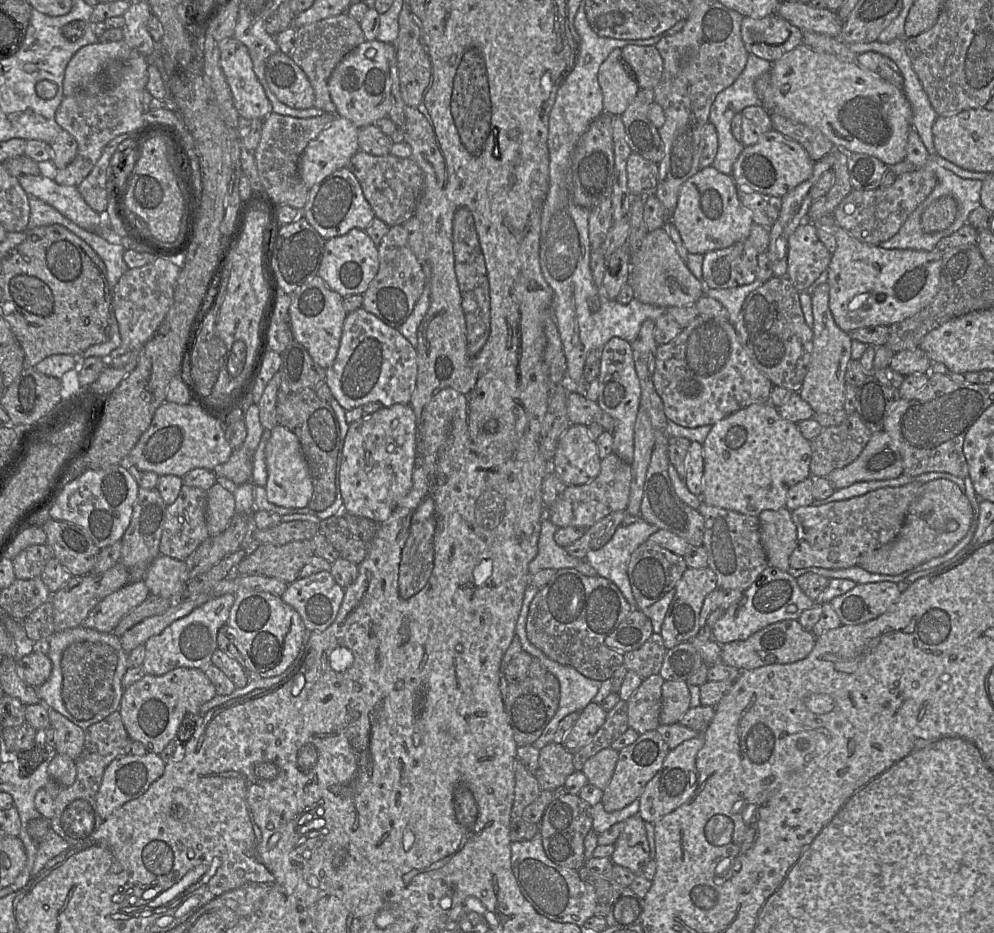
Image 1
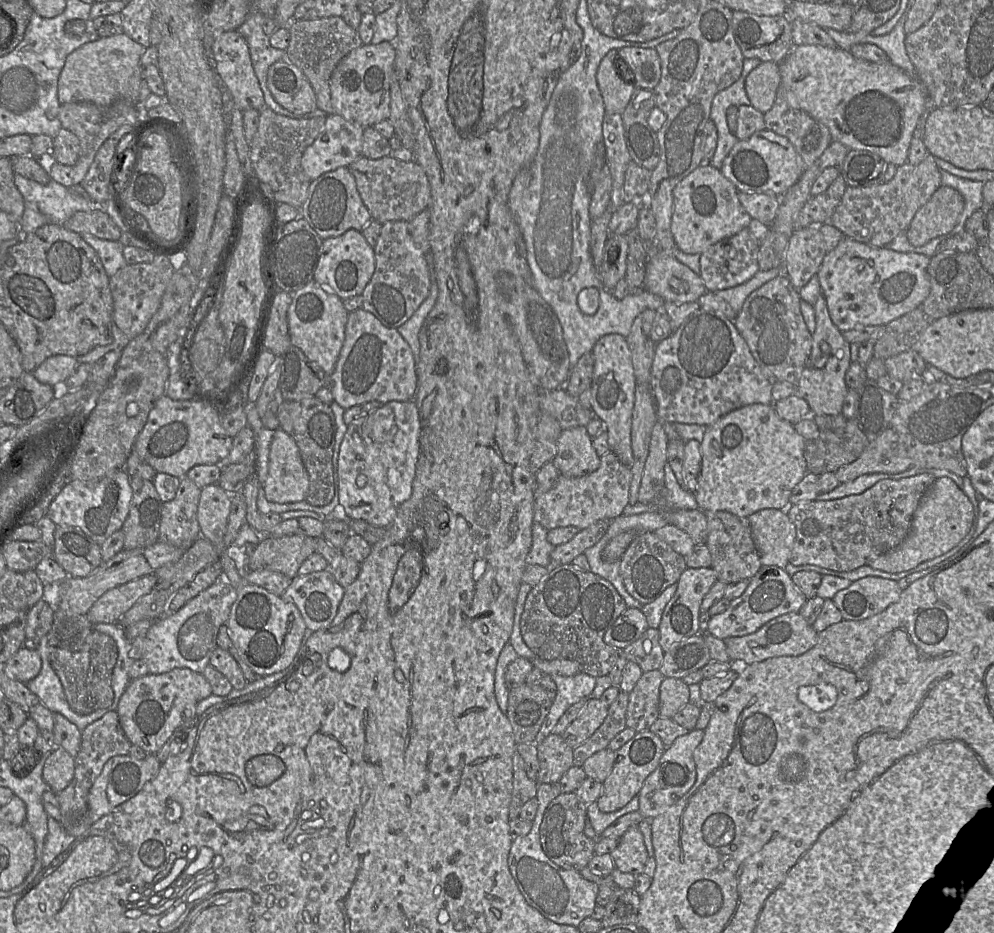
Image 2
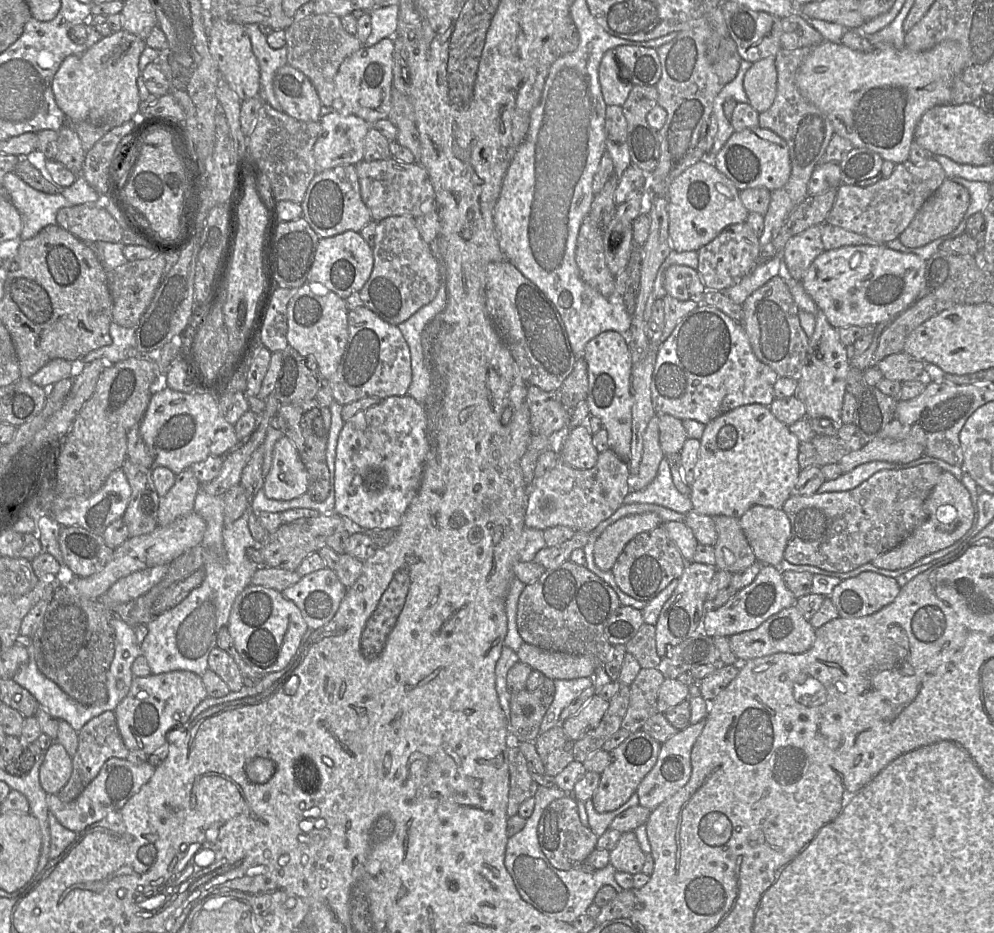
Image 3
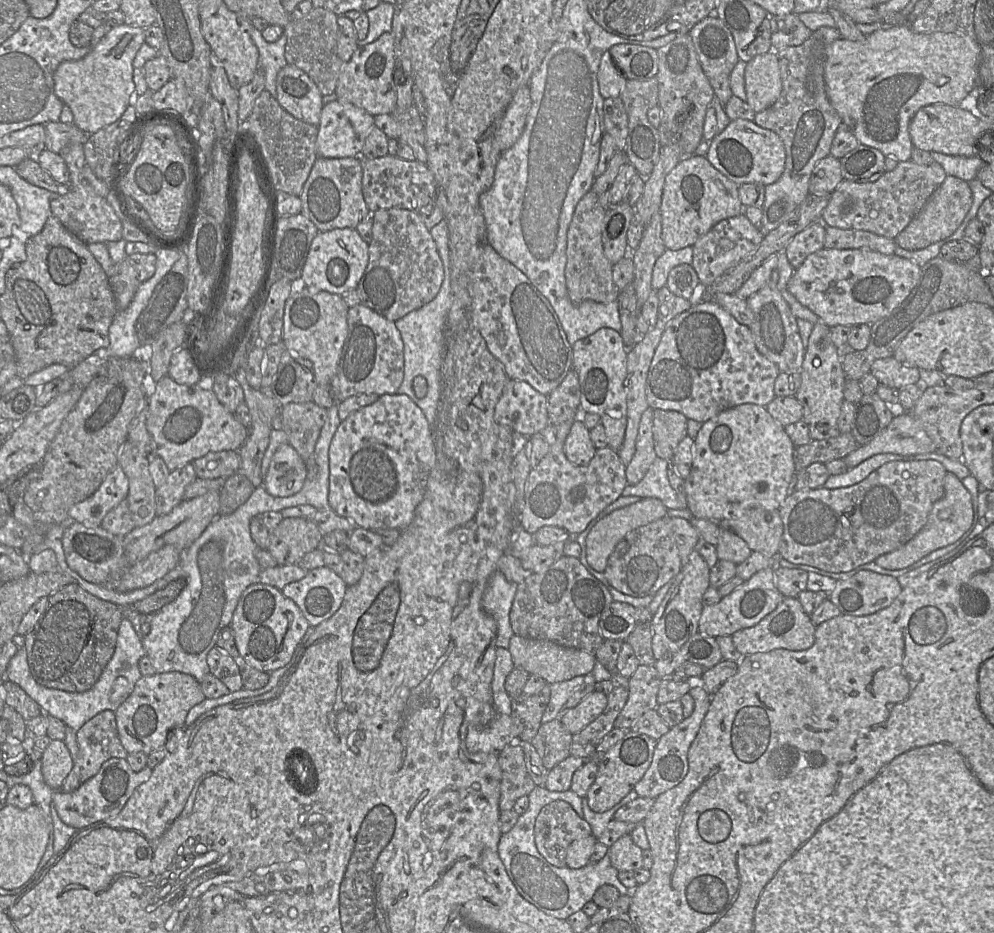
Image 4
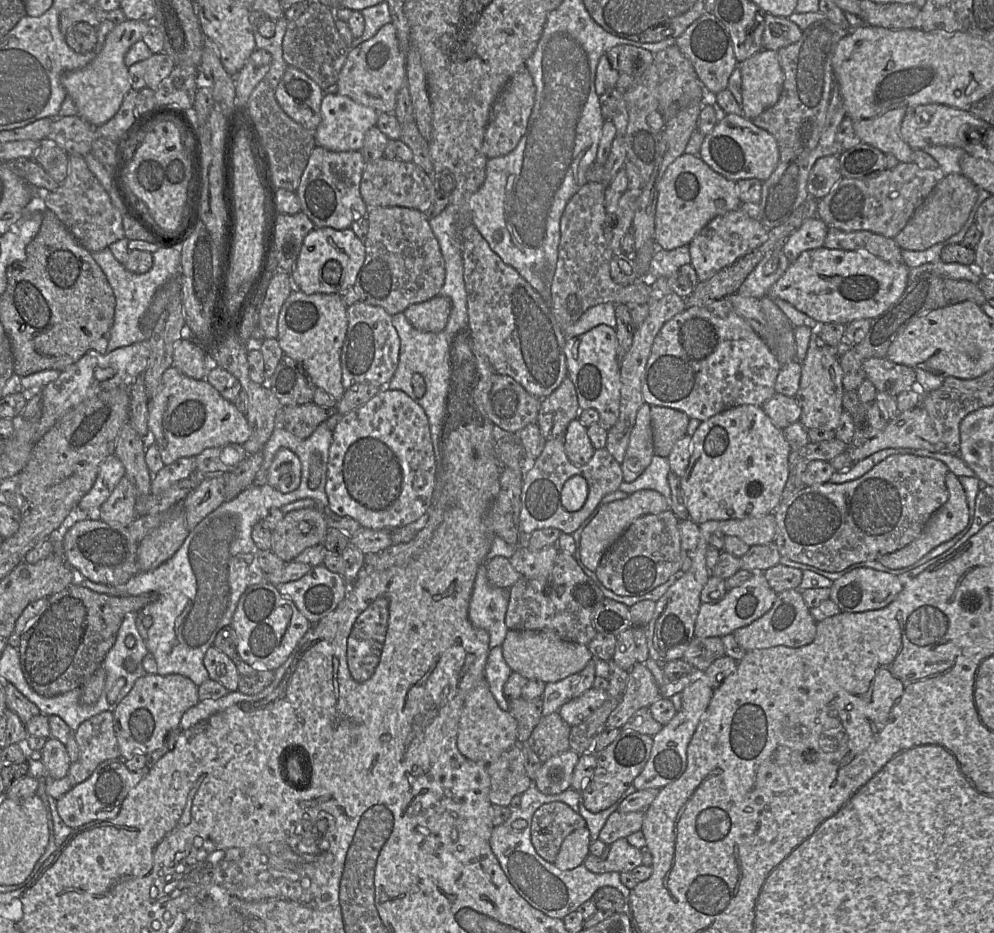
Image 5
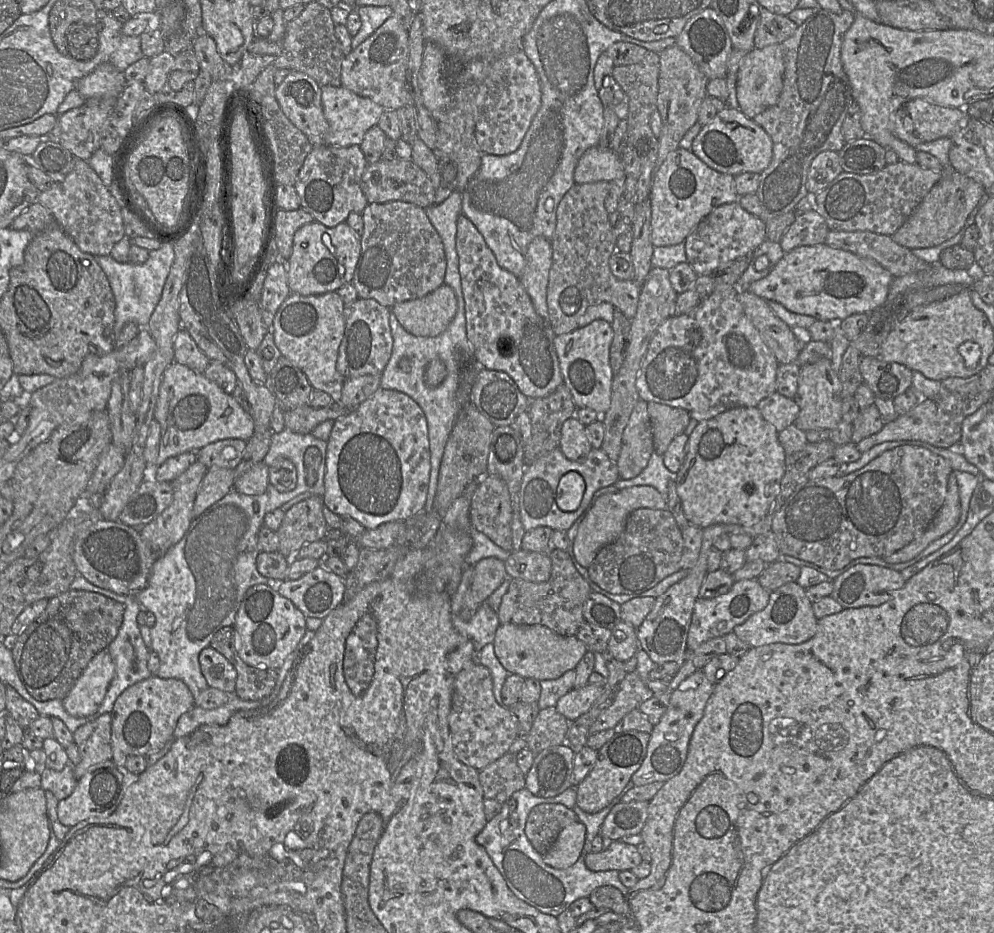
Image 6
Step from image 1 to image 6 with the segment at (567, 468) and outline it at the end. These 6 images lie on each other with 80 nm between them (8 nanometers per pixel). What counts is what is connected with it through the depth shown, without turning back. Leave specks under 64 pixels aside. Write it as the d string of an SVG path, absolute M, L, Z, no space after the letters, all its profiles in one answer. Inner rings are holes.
M576 416L563 423L559 448L567 459L577 463L583 463L594 448L589 440L586 425Z

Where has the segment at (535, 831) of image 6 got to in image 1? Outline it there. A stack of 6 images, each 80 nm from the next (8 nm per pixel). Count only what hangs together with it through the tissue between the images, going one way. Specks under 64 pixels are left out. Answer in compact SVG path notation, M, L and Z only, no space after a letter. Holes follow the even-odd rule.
M566 793L546 806L539 831L546 856L563 868L579 870L585 864L584 839L592 830L591 807L577 794Z

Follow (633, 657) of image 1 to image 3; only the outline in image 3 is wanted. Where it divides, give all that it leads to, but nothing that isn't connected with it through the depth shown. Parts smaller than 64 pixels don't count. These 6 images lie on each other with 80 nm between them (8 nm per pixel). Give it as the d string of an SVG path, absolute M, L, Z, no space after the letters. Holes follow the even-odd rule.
M644 623L635 636L625 644L625 649L639 662L641 668L657 668L661 657L656 650L656 628Z

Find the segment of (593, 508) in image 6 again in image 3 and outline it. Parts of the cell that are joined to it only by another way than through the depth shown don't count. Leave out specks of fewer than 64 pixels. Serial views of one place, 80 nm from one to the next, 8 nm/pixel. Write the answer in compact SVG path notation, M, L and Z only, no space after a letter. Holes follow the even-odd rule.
M655 513L622 517L609 525L597 538L593 554L598 568L611 570L625 545L637 534L658 527L663 522Z

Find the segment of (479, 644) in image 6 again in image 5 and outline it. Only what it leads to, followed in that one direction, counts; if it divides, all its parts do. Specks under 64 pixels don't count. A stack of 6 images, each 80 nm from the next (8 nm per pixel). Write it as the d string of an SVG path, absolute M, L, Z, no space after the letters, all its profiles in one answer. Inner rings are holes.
M485 564L478 569L469 604L468 617L477 628L489 634L489 647L501 647L508 628L505 615L509 602L509 589L490 585Z

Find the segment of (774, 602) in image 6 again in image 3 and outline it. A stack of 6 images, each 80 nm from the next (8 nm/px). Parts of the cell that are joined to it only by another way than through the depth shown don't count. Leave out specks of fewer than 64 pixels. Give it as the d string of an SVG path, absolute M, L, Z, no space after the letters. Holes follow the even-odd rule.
M796 605L782 609L770 616L756 629L744 631L729 637L731 650L740 662L771 655L778 652L801 654L809 649L815 641L815 630L798 610Z

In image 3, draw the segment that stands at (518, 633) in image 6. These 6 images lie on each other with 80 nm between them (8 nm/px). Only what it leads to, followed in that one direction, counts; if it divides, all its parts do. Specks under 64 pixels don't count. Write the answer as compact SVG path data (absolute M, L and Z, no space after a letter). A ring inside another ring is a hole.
M526 642L516 653L520 662L552 680L592 677L596 669L586 656L545 650Z

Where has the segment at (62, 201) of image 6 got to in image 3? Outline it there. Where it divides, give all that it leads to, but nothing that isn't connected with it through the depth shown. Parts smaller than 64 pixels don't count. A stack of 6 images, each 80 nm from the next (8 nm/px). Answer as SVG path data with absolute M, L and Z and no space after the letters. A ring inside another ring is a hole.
M70 126L58 131L57 153L54 160L63 164L75 175L82 174L86 152L78 134ZM79 204L57 212L57 224L86 243L122 241L123 230L101 204Z

